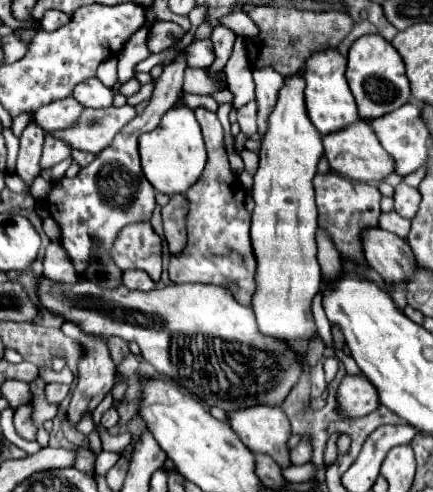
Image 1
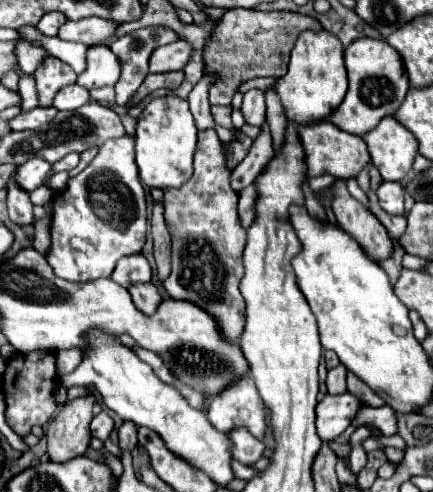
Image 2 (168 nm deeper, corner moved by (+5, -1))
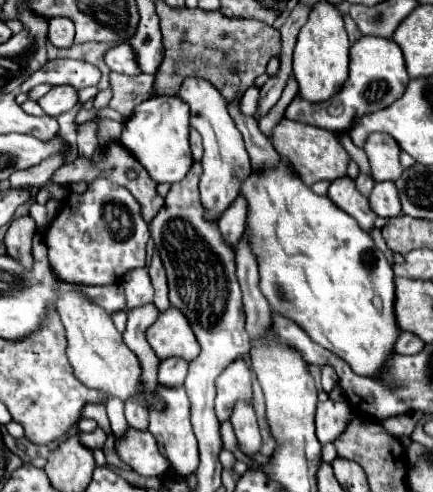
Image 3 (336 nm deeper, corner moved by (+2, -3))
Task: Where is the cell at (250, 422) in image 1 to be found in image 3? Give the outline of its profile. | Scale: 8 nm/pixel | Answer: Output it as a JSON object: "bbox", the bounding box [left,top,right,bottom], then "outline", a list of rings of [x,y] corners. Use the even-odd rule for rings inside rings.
{"bbox":[215,359,251,421],"outline":[[[235,359],[223,373],[215,379],[215,413],[219,421],[227,421],[231,417],[231,409],[239,399],[251,399],[251,373],[243,359]]]}

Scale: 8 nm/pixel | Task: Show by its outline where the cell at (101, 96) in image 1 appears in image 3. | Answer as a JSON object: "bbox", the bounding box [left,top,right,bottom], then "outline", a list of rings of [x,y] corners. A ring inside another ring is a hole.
{"bbox":[37,85,77,117],"outline":[[[67,85],[51,87],[51,91],[47,95],[43,95],[43,99],[39,99],[37,103],[47,115],[59,117],[61,113],[69,111],[77,103],[77,91]]]}

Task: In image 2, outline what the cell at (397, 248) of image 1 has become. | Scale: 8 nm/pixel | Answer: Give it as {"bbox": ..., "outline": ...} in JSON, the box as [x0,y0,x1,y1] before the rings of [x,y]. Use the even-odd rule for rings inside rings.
{"bbox":[332,181,394,263],"outline":[[[336,181],[332,193],[332,211],[338,219],[338,225],[348,231],[348,235],[354,237],[354,241],[364,249],[364,253],[368,253],[368,257],[372,257],[376,263],[390,259],[394,253],[394,243],[388,237],[384,225],[364,205],[350,197],[344,181]]]}

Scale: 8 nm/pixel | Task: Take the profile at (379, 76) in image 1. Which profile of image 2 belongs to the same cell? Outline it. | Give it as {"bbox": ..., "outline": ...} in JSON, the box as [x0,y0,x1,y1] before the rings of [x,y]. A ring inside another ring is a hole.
{"bbox":[328,37,410,135],"outline":[[[360,37],[352,41],[344,49],[344,61],[348,69],[348,93],[342,105],[328,117],[334,125],[348,133],[356,135],[366,135],[372,131],[378,121],[386,115],[394,115],[396,109],[402,105],[410,85],[408,85],[408,75],[404,73],[404,65],[396,53],[386,41],[382,39],[370,39],[370,37]]]}

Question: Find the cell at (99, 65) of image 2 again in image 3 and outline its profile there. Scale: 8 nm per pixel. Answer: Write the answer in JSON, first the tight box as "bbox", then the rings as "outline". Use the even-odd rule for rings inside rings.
{"bbox":[21,59,101,93],"outline":[[[55,59],[55,61],[49,61],[39,71],[35,71],[35,75],[25,79],[21,85],[21,93],[27,93],[39,83],[71,85],[75,89],[83,89],[89,85],[97,85],[99,77],[101,77],[99,69],[91,63],[75,61],[75,59]]]}

